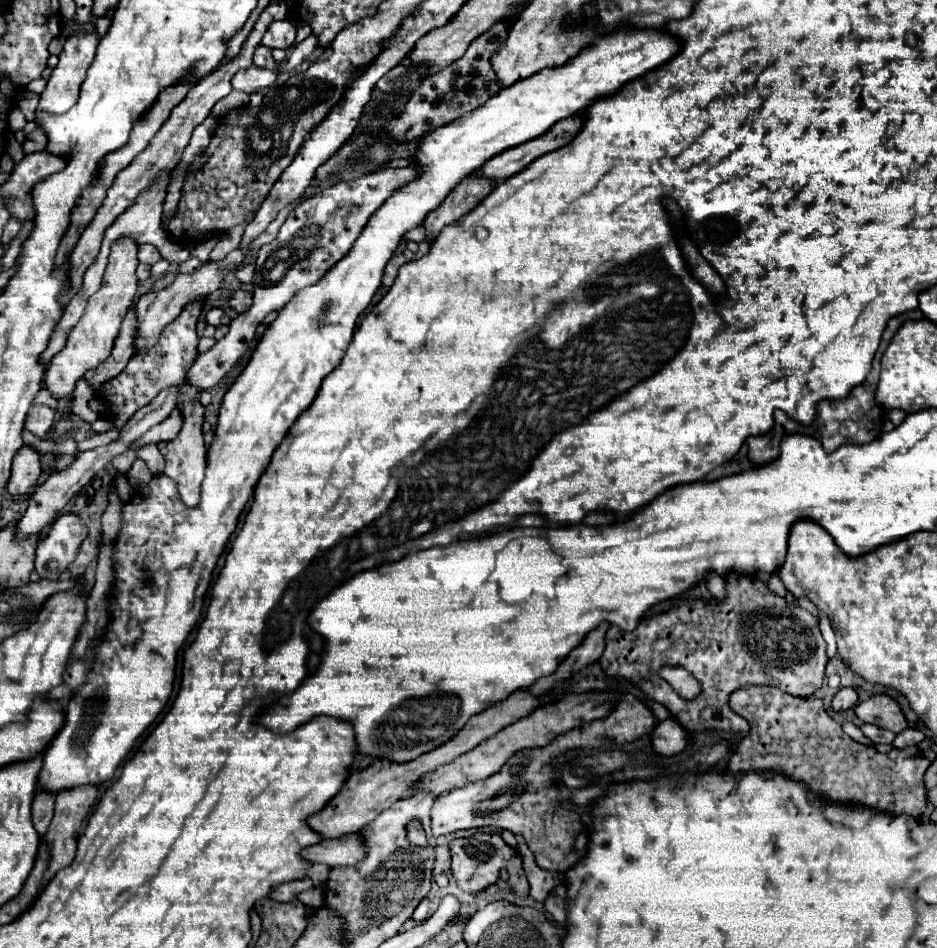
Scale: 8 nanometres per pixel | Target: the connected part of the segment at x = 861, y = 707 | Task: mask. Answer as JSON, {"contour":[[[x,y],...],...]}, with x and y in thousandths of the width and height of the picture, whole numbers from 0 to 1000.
{"contour":[[[933,733],[914,744],[914,754],[922,763],[931,763],[935,767],[961,773],[969,769],[969,763],[958,746],[958,742],[946,733]]]}

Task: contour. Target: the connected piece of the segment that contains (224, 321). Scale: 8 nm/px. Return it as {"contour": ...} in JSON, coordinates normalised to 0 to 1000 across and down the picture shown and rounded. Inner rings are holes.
{"contour":[[[226,324],[226,326],[220,330],[219,338],[220,341],[224,341],[224,343],[228,345],[243,343],[243,341],[245,341],[245,334],[243,334],[235,324]],[[228,328],[233,328],[233,330],[228,330]]]}

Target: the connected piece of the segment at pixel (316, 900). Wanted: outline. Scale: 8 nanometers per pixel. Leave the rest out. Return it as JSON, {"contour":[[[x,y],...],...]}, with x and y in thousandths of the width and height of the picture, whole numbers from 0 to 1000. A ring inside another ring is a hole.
{"contour":[[[329,938],[329,940],[322,940],[318,944],[318,948],[329,955],[329,957],[335,957],[335,959],[342,959],[346,955],[346,944],[342,938]]]}

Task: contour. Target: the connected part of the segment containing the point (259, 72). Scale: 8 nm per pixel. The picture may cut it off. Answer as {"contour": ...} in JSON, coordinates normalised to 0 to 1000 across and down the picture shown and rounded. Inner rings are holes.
{"contour":[[[265,71],[260,75],[254,75],[250,81],[248,81],[248,92],[252,96],[260,96],[265,100],[273,98],[273,96],[280,96],[288,90],[292,90],[295,85],[295,77],[292,75],[286,75],[286,73],[275,73],[275,71]]]}

